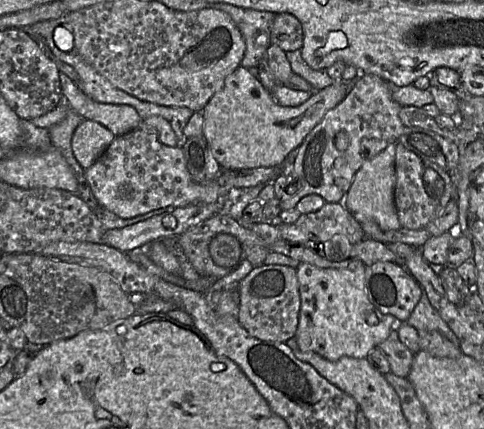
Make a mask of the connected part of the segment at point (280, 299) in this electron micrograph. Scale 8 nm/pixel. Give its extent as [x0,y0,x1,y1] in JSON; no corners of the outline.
[237,264,300,342]

